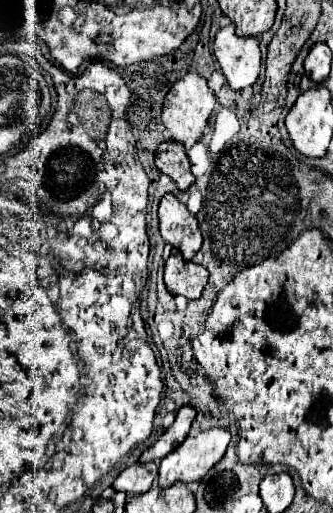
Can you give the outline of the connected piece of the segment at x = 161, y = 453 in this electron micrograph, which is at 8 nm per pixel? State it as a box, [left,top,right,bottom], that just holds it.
[139,406,195,462]

